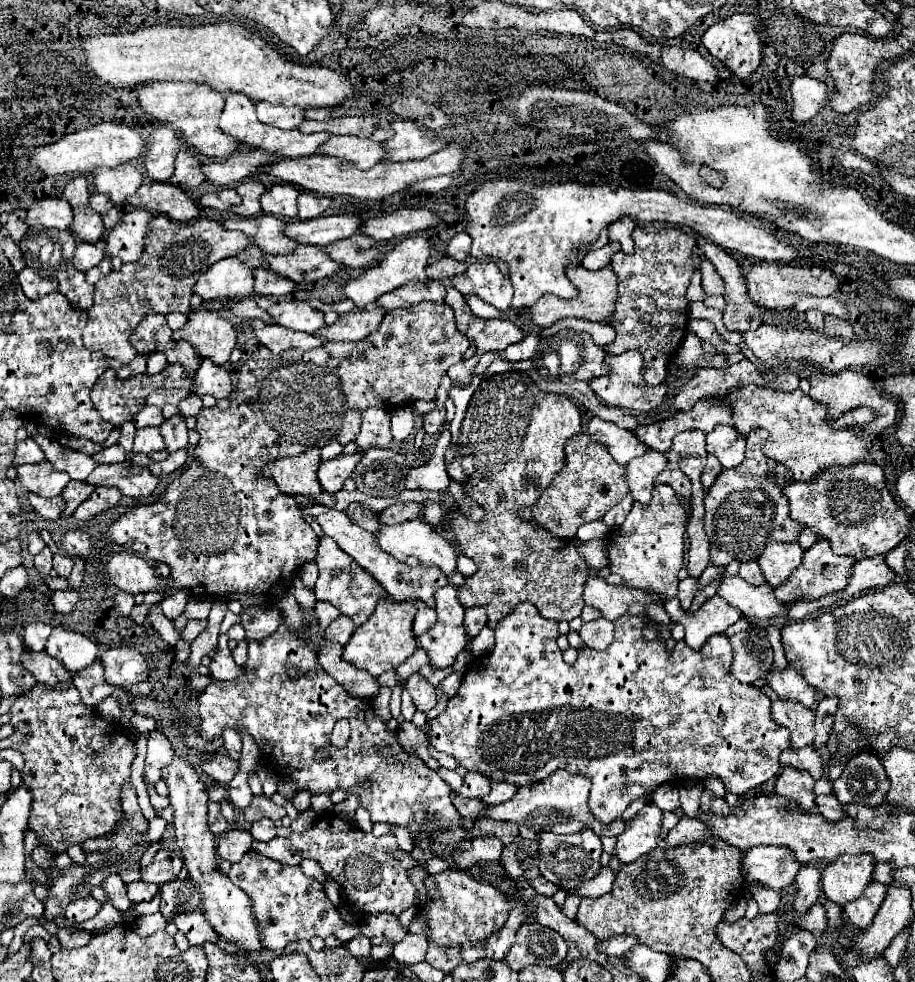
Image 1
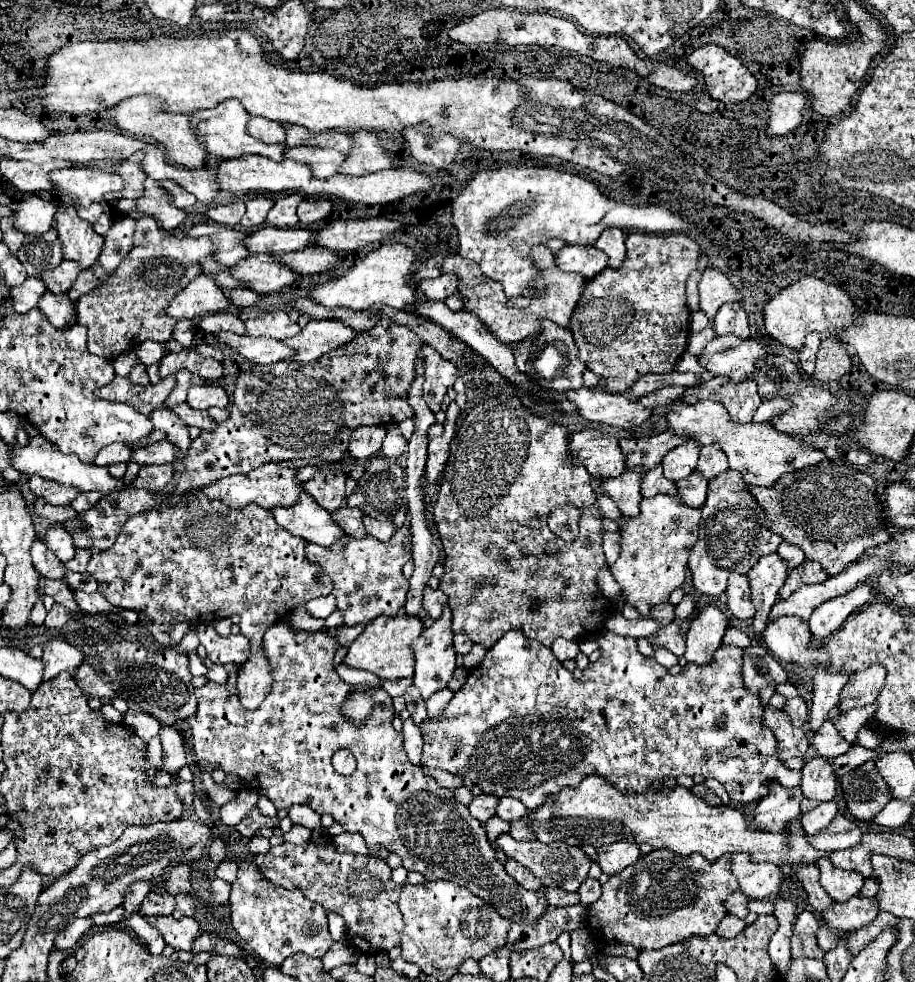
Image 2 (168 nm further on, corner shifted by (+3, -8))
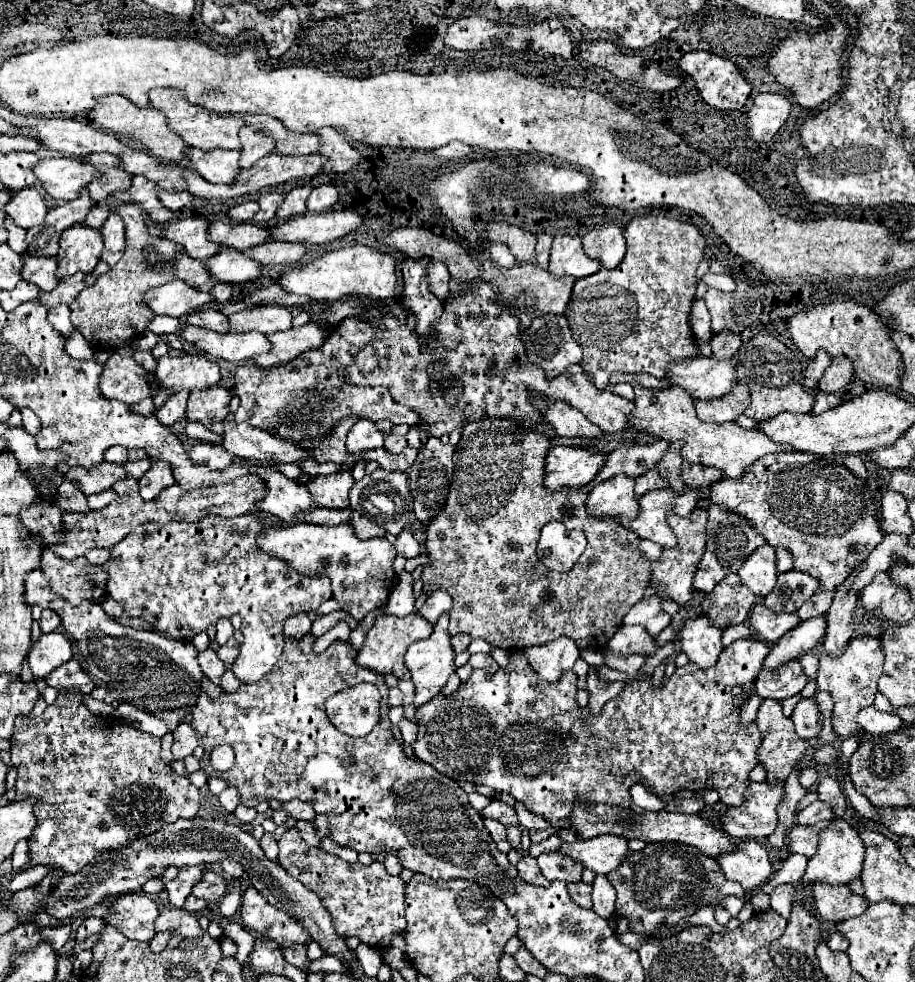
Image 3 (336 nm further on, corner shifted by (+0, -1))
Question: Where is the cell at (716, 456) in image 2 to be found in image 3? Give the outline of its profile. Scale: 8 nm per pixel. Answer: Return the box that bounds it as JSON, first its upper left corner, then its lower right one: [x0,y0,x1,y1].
[681,462,723,488]

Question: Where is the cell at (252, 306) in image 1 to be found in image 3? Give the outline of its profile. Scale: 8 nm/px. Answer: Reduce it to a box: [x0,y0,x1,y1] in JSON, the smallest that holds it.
[187,308,229,332]

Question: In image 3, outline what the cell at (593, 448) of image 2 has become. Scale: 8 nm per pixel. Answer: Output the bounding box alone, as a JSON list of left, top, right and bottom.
[545,446,605,488]

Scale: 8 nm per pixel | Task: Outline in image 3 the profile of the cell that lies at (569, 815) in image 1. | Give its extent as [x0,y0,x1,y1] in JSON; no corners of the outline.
[571,804,735,858]

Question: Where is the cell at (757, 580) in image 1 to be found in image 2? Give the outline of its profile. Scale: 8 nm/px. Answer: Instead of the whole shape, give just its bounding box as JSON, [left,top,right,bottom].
[728,573,754,619]

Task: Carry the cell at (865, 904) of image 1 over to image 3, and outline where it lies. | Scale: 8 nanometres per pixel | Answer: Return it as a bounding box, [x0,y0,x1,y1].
[813,884,869,924]

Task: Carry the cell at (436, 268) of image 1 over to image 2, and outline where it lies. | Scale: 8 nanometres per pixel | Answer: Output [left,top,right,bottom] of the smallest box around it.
[420,275,458,301]

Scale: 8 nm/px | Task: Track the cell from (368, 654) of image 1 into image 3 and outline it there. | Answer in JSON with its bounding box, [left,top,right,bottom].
[355,612,433,680]

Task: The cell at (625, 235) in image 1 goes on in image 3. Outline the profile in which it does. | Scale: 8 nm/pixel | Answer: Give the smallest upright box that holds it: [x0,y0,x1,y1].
[583,224,625,270]

